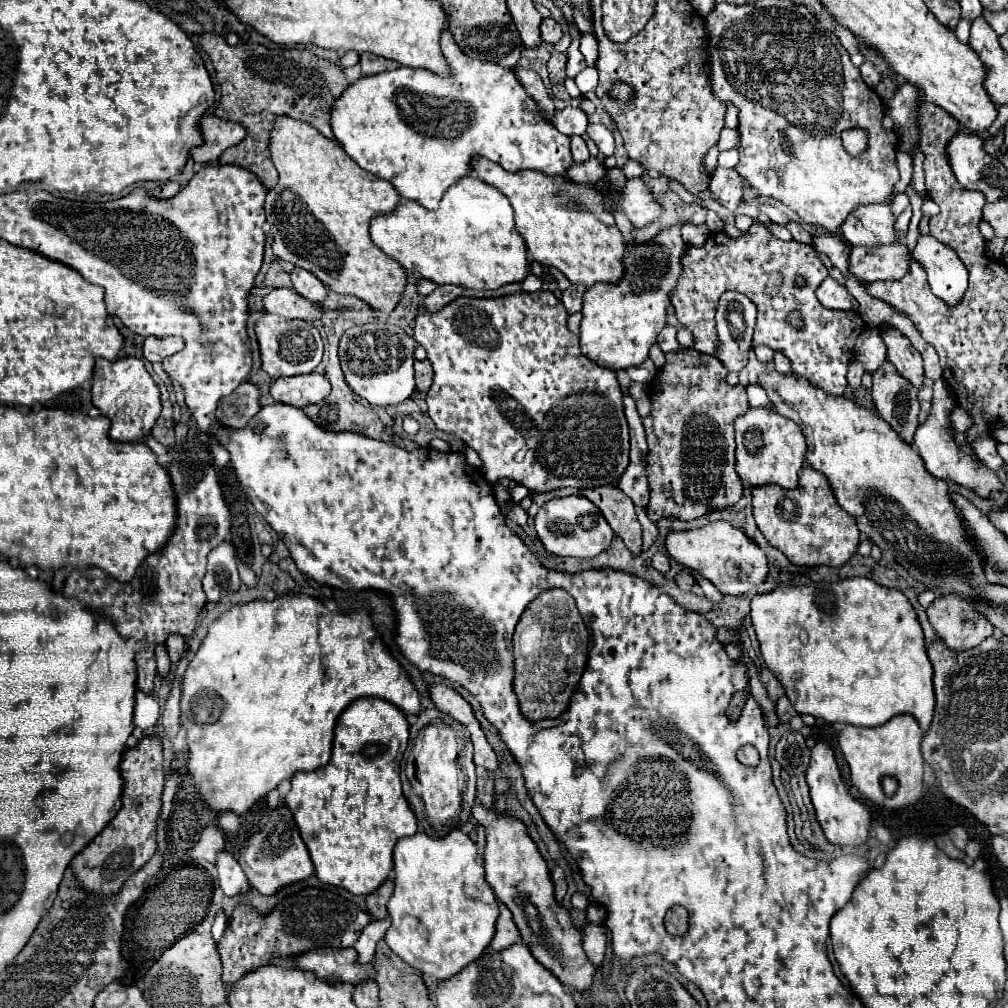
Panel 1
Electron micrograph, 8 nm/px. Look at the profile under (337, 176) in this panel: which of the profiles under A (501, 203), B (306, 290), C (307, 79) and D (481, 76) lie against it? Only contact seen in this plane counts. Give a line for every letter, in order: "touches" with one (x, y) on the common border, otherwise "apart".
A: touches (376, 243)
B: touches (313, 274)
C: touches (271, 138)
D: touches (367, 170)

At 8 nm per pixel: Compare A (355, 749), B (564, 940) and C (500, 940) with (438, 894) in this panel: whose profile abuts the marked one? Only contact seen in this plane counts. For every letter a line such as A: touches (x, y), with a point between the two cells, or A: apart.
A: touches (394, 847)
B: touches (488, 882)
C: touches (495, 926)

